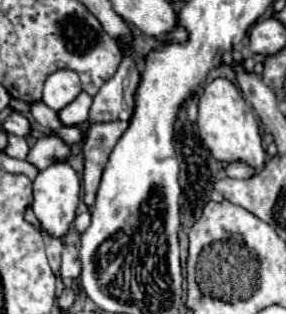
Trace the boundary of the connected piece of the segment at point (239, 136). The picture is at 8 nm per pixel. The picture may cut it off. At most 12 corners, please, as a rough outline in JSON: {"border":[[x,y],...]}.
{"border":[[232,81],[200,95],[198,135],[214,159],[264,167],[258,121]]}

